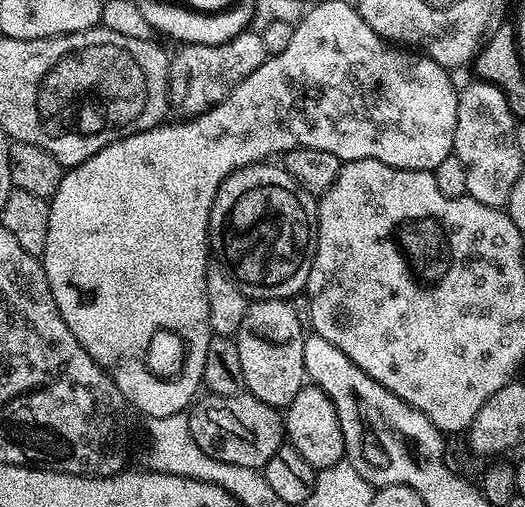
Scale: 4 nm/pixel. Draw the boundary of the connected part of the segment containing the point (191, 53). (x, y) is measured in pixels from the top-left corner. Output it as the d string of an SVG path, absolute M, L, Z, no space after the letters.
M245 31L221 45L181 44L174 53L170 69L180 81L188 81L184 85L184 98L180 105L185 114L195 115L212 109L232 90L246 75L258 71L260 64L266 59L262 39L259 32Z

